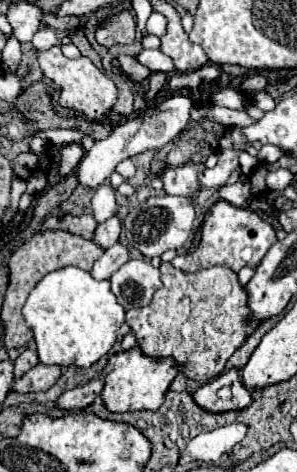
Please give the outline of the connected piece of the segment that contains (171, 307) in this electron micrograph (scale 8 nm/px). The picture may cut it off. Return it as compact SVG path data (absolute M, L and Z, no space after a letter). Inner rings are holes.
M161 264L163 288L149 306L129 310L127 324L137 338L137 346L151 358L173 358L179 374L207 382L219 376L229 356L245 342L251 326L245 322L247 292L237 282L237 274L225 266L213 266L195 274L181 272L171 264Z

